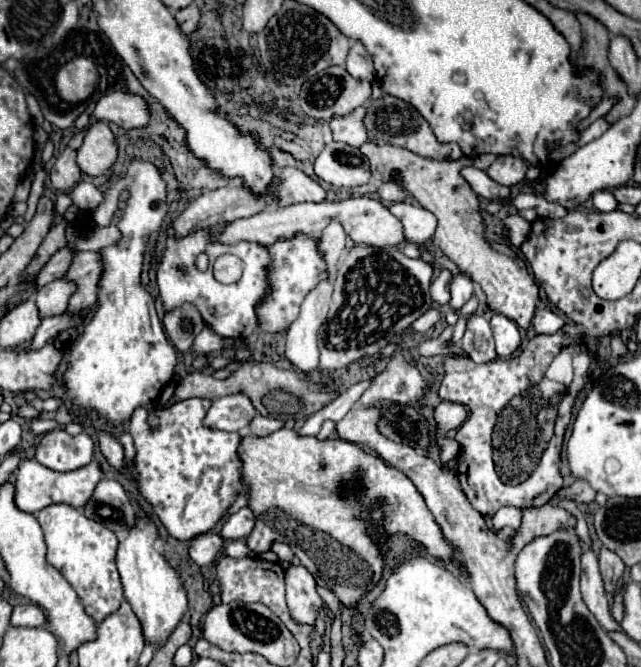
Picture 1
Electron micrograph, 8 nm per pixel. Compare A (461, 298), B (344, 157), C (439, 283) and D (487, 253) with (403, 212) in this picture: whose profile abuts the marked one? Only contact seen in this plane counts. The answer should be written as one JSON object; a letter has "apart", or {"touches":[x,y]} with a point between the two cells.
{"A":"apart","B":"apart","C":"apart","D":{"touches":[433,215]}}

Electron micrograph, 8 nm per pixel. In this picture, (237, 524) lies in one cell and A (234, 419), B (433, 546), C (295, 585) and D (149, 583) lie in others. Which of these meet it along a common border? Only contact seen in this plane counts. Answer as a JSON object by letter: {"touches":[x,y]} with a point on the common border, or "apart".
{"A":"apart","B":{"touches":[254,522]},"C":"apart","D":"apart"}

